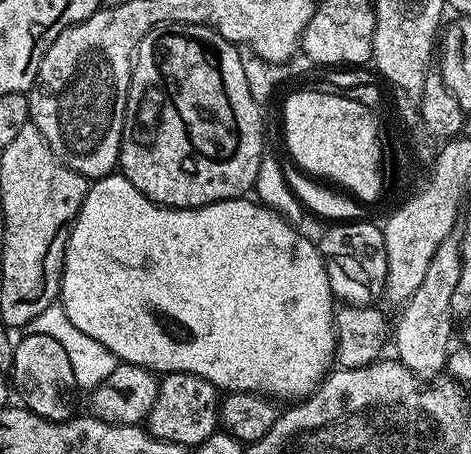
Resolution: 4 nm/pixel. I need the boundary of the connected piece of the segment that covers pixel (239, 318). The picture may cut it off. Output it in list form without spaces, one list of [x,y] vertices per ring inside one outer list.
[[[114,172],[108,174],[105,178],[98,178],[90,185],[87,196],[83,200],[83,204],[77,213],[77,219],[73,221],[73,225],[69,227],[69,239],[65,245],[65,259],[63,260],[63,268],[61,269],[61,292],[59,295],[59,304],[63,308],[63,312],[67,314],[67,320],[71,320],[71,324],[75,324],[75,328],[79,328],[79,332],[83,332],[86,336],[91,336],[91,340],[99,340],[107,347],[112,354],[121,362],[130,362],[136,366],[143,366],[146,370],[160,372],[162,375],[167,374],[194,374],[200,378],[205,378],[211,385],[217,387],[221,392],[236,392],[239,394],[263,394],[266,396],[277,396],[279,394],[289,400],[301,400],[313,393],[322,382],[325,381],[326,374],[330,373],[331,367],[335,362],[335,351],[337,348],[337,331],[333,328],[333,320],[335,317],[335,295],[329,277],[327,276],[327,268],[325,267],[325,256],[321,253],[318,243],[313,242],[309,238],[304,238],[300,234],[296,225],[288,226],[284,222],[282,215],[278,211],[270,208],[268,205],[262,204],[260,201],[248,202],[248,197],[232,198],[231,200],[223,200],[216,202],[210,206],[200,206],[198,210],[170,210],[168,206],[158,206],[156,202],[146,196],[143,192],[139,192],[139,188],[135,188],[135,184],[131,184],[131,180],[127,180],[124,174]]]

